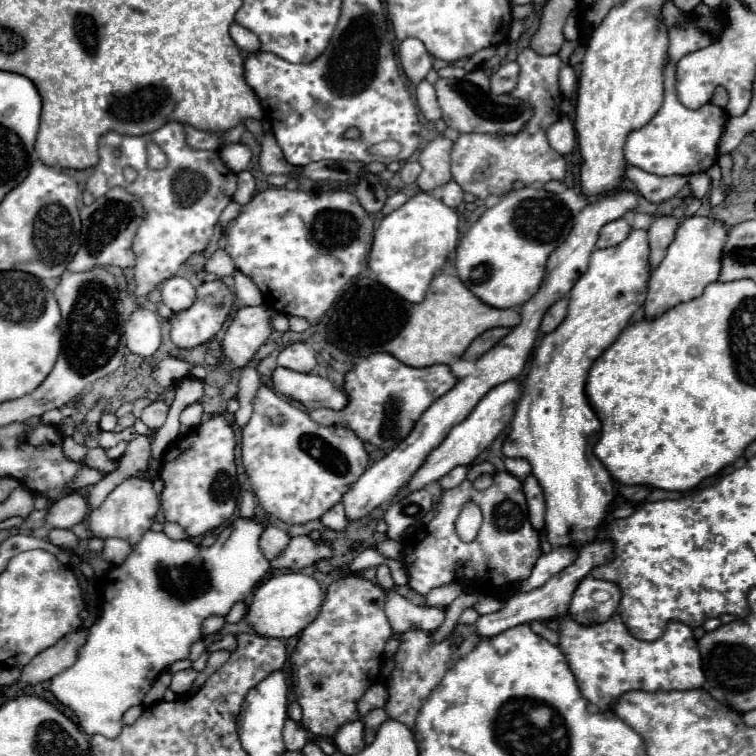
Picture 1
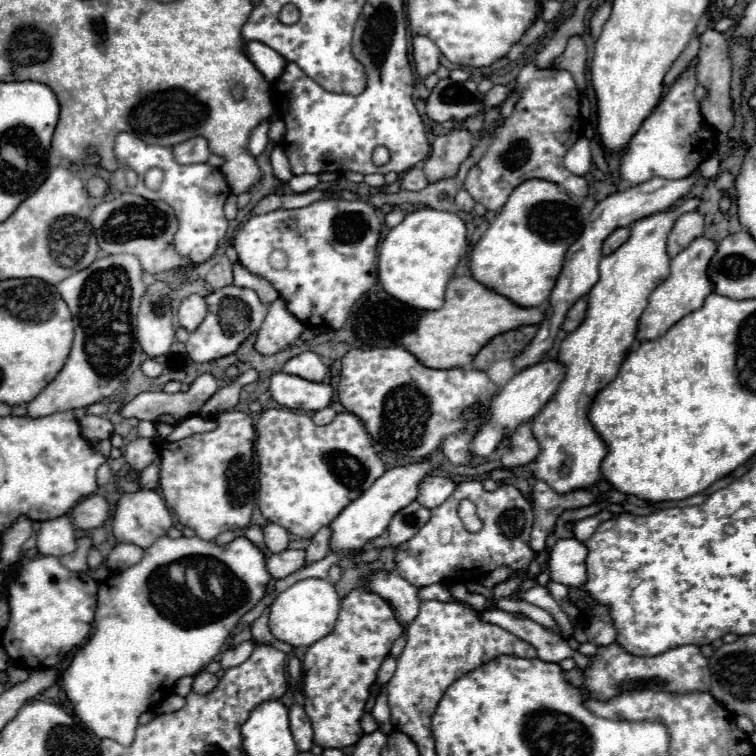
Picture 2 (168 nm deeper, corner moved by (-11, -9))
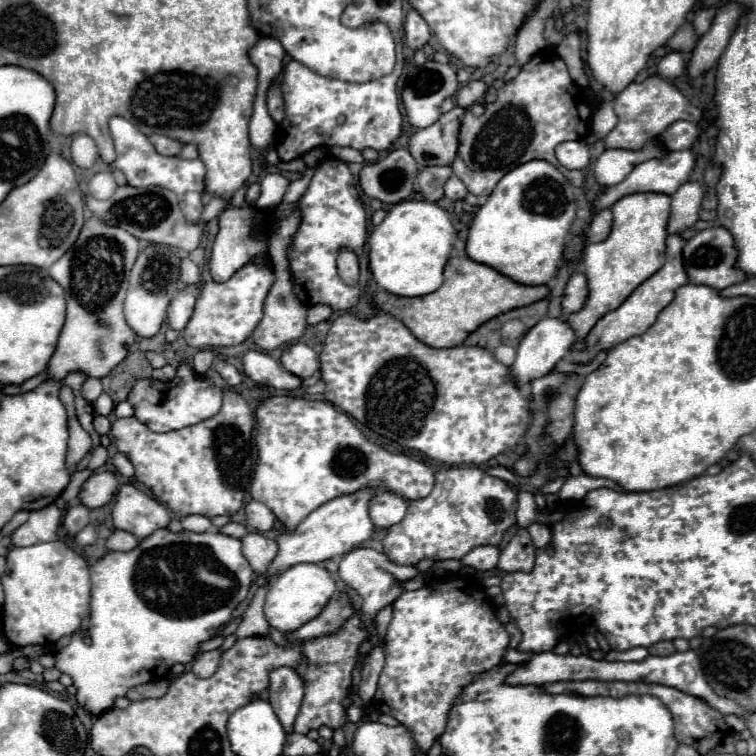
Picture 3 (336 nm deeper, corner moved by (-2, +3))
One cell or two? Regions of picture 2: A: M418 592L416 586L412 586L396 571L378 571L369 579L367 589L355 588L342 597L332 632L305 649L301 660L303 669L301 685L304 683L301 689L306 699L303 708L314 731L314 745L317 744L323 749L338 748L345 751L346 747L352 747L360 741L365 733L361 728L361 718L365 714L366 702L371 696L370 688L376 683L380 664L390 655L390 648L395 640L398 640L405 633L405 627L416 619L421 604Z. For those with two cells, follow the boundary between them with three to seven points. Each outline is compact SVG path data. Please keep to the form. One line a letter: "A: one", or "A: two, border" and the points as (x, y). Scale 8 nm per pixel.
A: two, border (367, 588), (379, 595), (391, 607), (395, 618), (404, 627)

